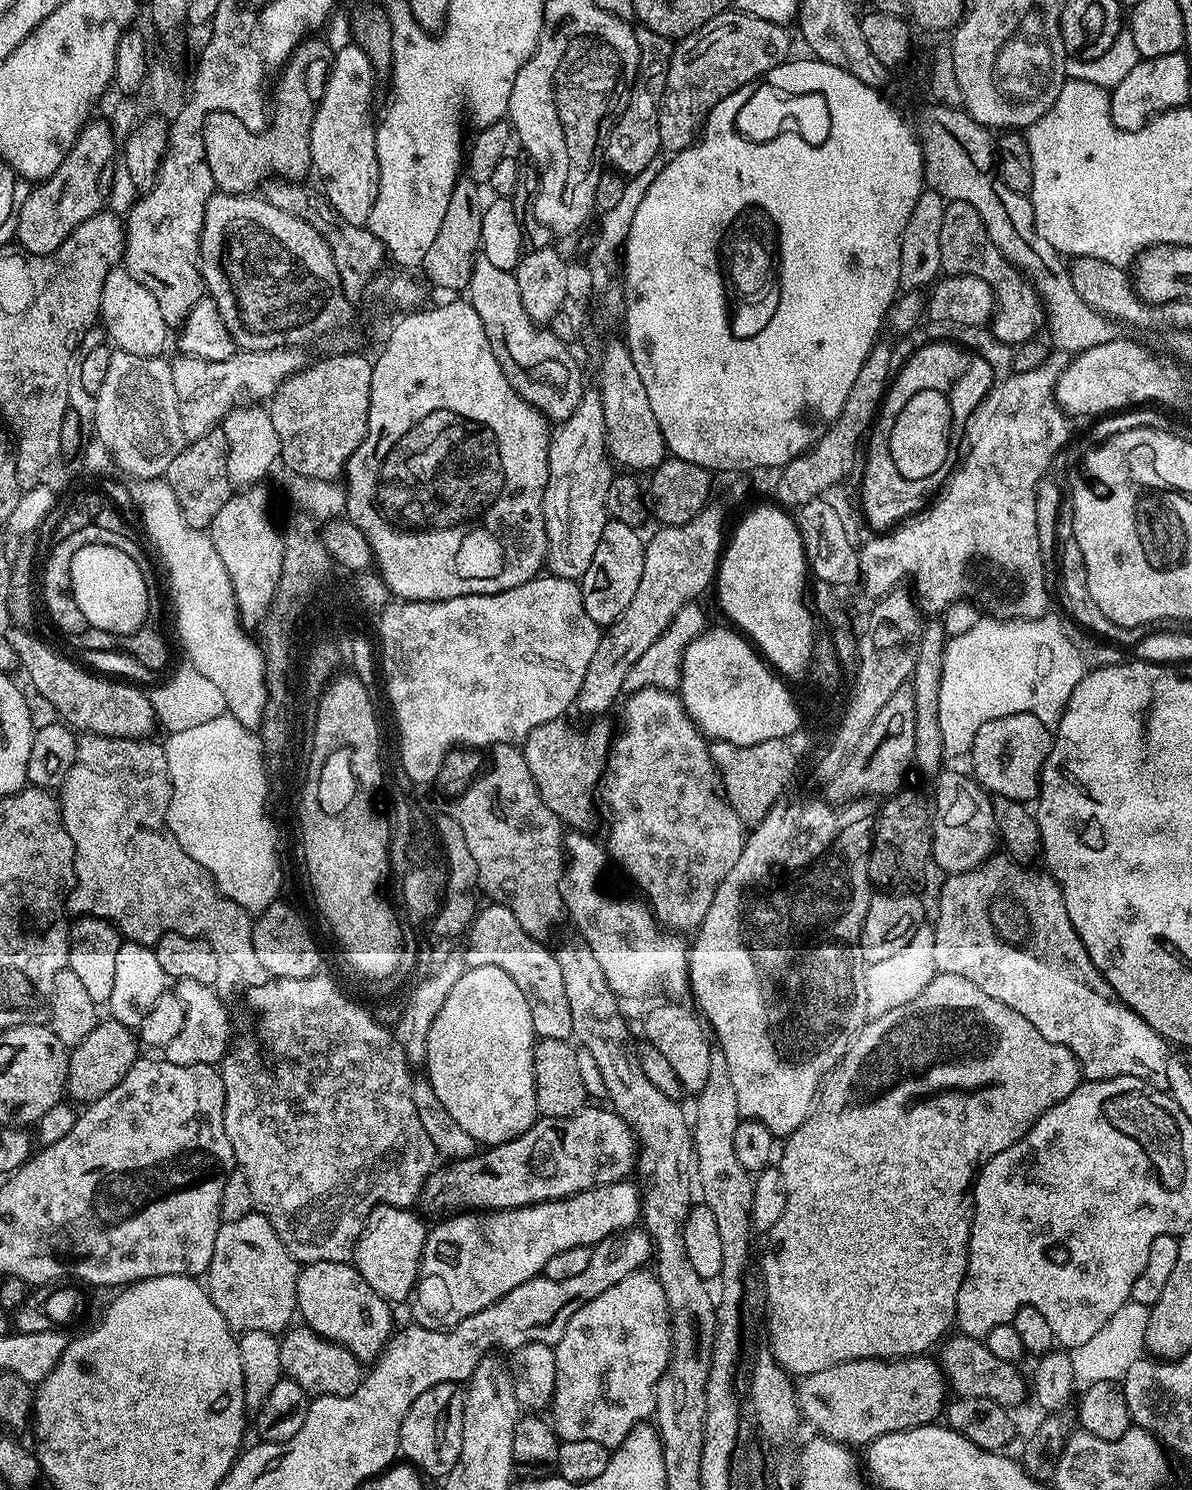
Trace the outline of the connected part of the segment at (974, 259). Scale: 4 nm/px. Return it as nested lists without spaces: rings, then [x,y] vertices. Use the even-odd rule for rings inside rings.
[[[949,200],[945,203],[942,214],[942,262],[941,269],[949,276],[973,276],[982,278],[986,286],[996,296],[997,309],[1008,316],[1024,316],[1024,324],[996,324],[991,325],[991,332],[1007,346],[1024,344],[1031,336],[1036,336],[1046,324],[1044,305],[1040,302],[1040,295],[1036,293],[1020,269],[1013,266],[1010,261],[990,242],[986,234],[986,226],[982,218],[978,218],[978,210],[967,202]]]

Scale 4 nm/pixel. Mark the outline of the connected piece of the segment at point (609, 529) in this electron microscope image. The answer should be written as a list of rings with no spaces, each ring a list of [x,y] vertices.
[[[615,518],[609,519],[607,526],[602,530],[602,538],[598,538],[594,558],[590,558],[590,567],[578,581],[586,614],[590,614],[595,624],[612,624],[634,599],[634,593],[638,591],[638,582],[642,578],[644,561],[645,541],[642,536],[640,540],[640,535],[637,529],[626,526],[626,522]]]

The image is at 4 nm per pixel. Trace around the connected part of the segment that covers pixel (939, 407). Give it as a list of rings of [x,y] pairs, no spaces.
[[[922,390],[922,394],[914,394],[902,414],[894,422],[894,430],[890,430],[890,458],[894,458],[894,466],[898,466],[898,474],[902,478],[926,478],[928,474],[938,470],[946,461],[948,435],[951,430],[951,402],[943,391]]]

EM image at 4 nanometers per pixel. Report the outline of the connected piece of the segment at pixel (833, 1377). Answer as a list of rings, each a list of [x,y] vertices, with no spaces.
[[[921,1354],[898,1360],[851,1360],[805,1376],[798,1384],[801,1417],[805,1421],[809,1420],[820,1431],[817,1433],[821,1437],[849,1446],[867,1446],[879,1436],[905,1432],[939,1421],[946,1408],[946,1377],[939,1363],[930,1357],[931,1355]]]

